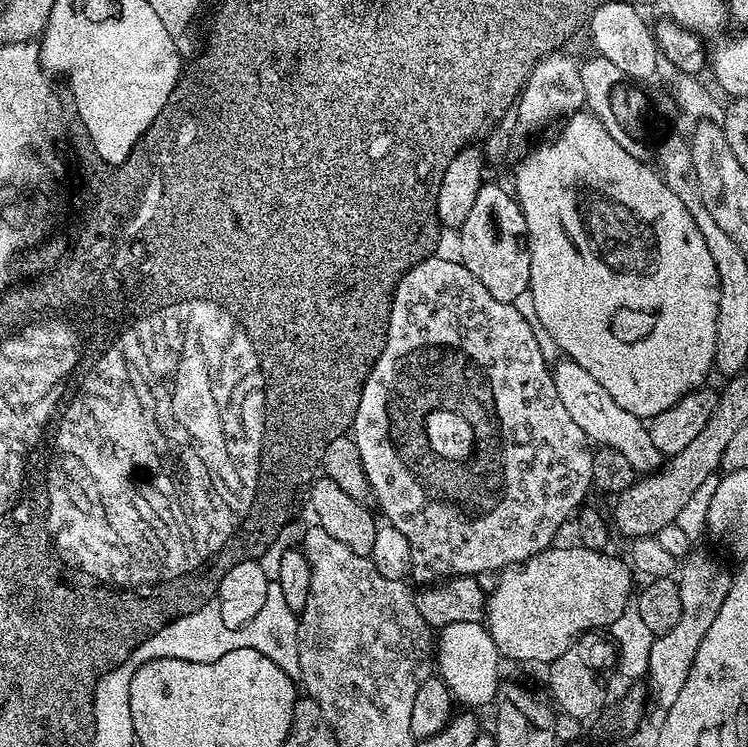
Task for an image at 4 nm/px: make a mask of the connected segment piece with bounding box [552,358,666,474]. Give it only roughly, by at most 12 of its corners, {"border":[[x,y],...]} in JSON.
{"border":[[578,362],[552,368],[558,398],[589,442],[638,474],[666,458],[647,427]]}

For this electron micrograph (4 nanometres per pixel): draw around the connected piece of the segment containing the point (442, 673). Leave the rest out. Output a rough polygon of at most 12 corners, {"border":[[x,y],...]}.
{"border":[[482,622],[436,638],[436,670],[466,708],[491,705],[502,657]]}

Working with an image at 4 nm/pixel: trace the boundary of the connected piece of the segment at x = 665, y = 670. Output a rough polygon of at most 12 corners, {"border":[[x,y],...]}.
{"border":[[693,550],[676,578],[681,617],[650,648],[646,684],[667,710],[722,610],[729,572]]}

